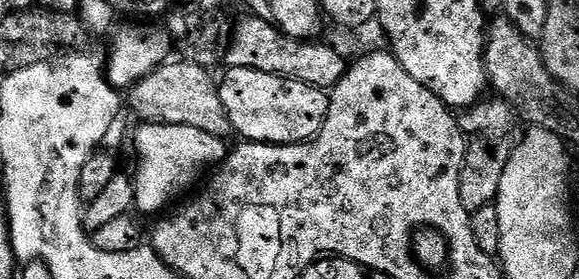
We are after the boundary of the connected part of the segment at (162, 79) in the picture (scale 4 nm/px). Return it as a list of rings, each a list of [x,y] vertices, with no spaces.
[[[189,59],[171,60],[140,79],[128,90],[130,109],[142,123],[152,125],[179,125],[208,131],[208,135],[226,139],[231,136],[230,120],[218,94],[219,82],[204,65],[195,65]]]

